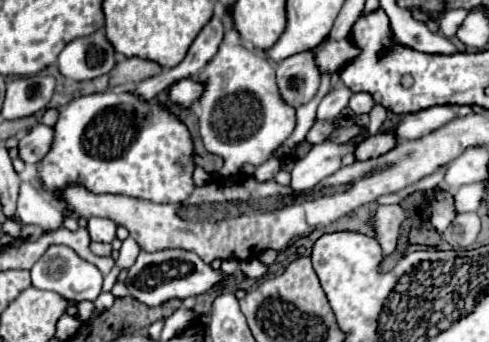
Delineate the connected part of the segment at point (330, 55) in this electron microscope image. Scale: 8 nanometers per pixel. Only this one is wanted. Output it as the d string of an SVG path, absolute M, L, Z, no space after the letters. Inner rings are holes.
M343 38L339 42L325 40L315 48L315 56L317 56L317 64L319 64L321 72L341 70L357 54L359 54L359 50L355 48L355 44L349 38Z

